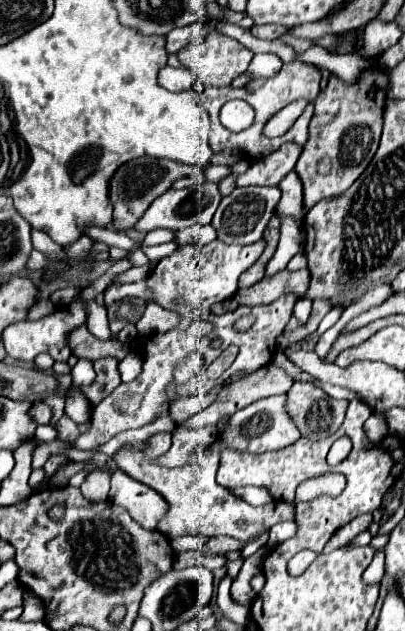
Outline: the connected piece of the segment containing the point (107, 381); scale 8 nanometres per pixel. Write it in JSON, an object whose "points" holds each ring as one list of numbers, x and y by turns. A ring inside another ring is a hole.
{"points":[[111,357,93,361,93,368,96,373,95,383,89,387,81,387,81,391,95,407,121,383,121,377,117,371,117,359]]}

